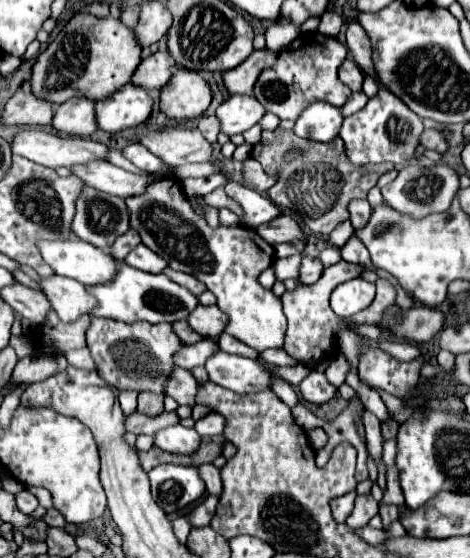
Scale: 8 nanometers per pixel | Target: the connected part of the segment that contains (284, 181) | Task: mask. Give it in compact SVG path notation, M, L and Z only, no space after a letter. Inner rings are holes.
M275 128L271 132L263 130L261 140L253 146L251 158L255 158L269 176L277 178L277 182L267 190L267 196L281 210L297 214L315 234L329 234L337 224L349 220L347 204L353 198L367 198L367 192L377 184L379 176L393 168L393 164L355 166L349 162L341 138L323 144L299 138L295 132L283 128ZM291 150L303 150L303 156L297 156L285 164L285 154Z

